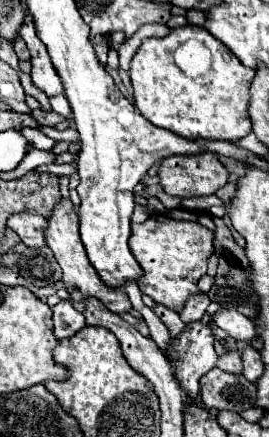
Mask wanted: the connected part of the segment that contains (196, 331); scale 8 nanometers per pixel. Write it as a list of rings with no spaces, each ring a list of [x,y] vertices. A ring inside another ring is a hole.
[[[204,314],[202,320],[194,322],[176,338],[178,346],[184,348],[184,358],[174,362],[176,378],[186,390],[186,396],[198,398],[198,380],[210,368],[216,366],[218,354],[214,352],[214,334],[212,334],[212,314]]]

